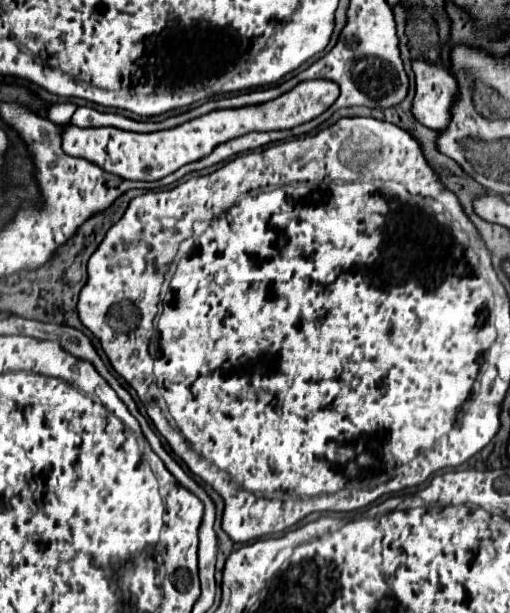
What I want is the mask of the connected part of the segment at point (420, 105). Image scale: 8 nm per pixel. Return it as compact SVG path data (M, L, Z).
M415 59L415 97L411 115L429 129L443 129L449 123L451 103L455 97L455 79L443 65Z

